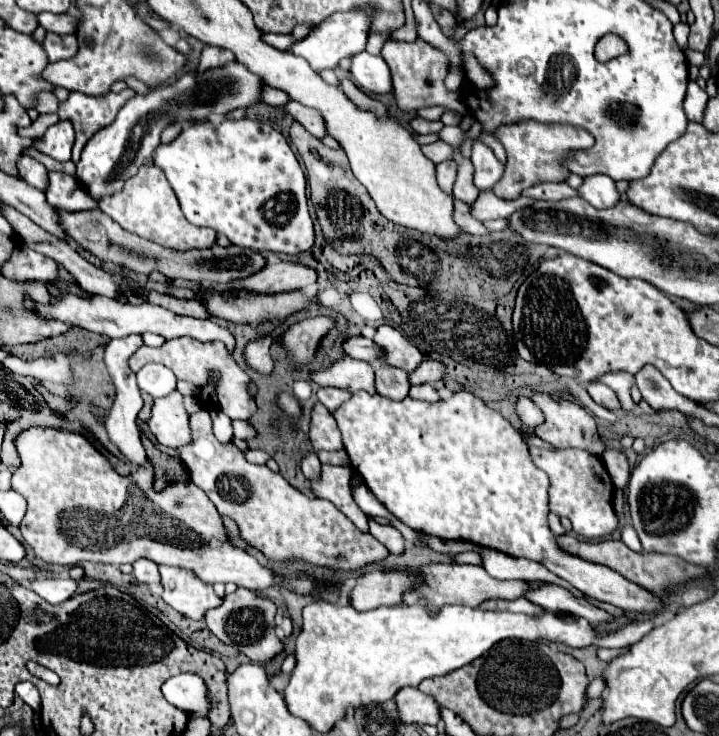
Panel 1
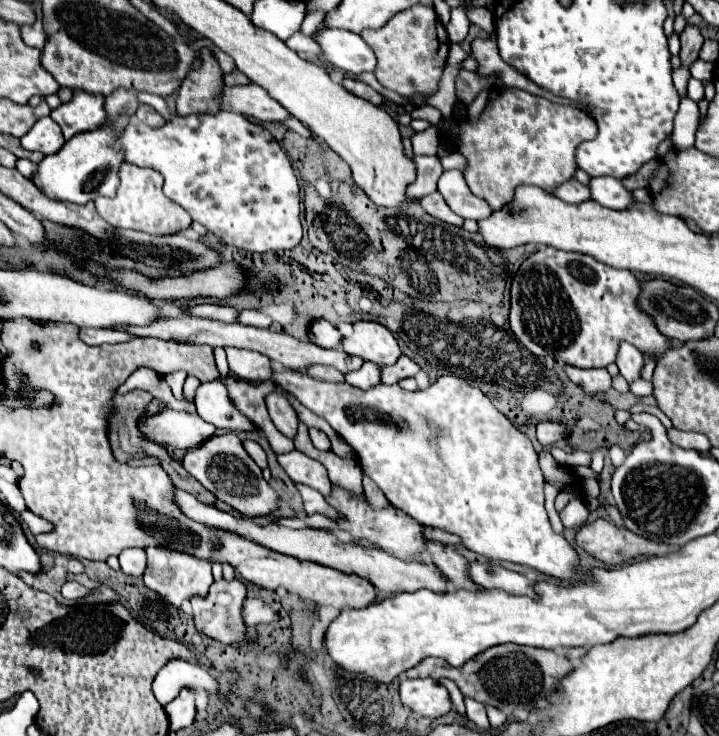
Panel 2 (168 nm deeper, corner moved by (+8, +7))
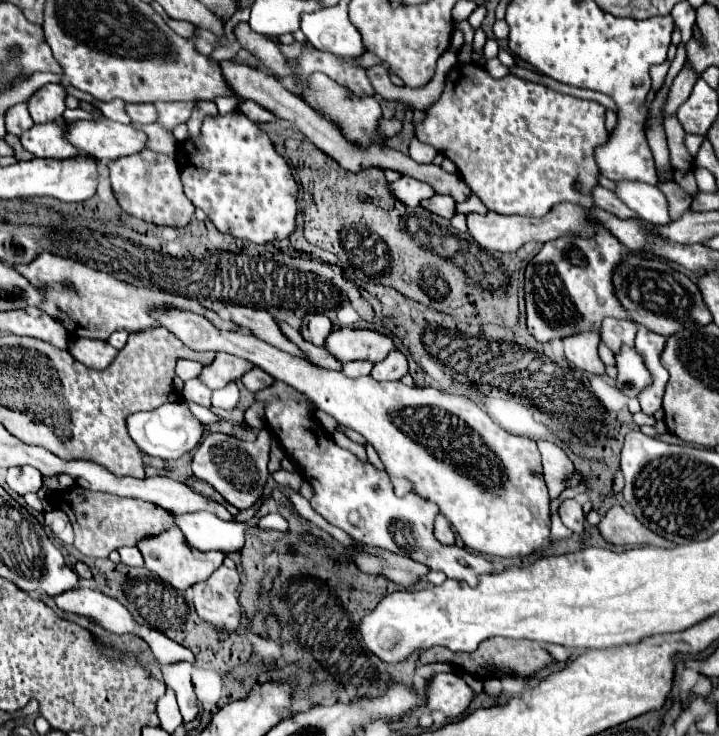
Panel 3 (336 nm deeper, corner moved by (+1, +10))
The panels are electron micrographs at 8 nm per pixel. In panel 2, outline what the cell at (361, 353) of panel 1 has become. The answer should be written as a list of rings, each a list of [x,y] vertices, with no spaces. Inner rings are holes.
[[[318,318],[318,320],[314,320],[310,324],[310,340],[314,344],[320,344],[322,348],[336,348],[336,346],[340,346],[340,338],[342,338],[340,332],[328,320]]]

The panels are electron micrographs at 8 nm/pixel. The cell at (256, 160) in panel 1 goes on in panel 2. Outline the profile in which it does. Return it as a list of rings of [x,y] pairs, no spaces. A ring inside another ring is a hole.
[[[218,112],[214,116],[176,116],[162,128],[150,128],[132,120],[122,130],[122,136],[118,136],[118,142],[114,142],[114,150],[124,150],[124,162],[156,168],[164,176],[164,194],[180,204],[192,220],[206,226],[224,244],[248,252],[268,252],[294,248],[302,238],[302,226],[298,220],[300,188],[292,164],[268,130],[248,122],[242,114]]]

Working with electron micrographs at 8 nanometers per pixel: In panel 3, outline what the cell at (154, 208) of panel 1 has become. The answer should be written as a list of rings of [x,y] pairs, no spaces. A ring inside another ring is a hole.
[[[145,149],[145,153],[113,161],[109,165],[109,171],[113,195],[127,215],[143,219],[153,225],[169,225],[169,227],[185,227],[193,219],[195,207],[183,193],[175,159]]]

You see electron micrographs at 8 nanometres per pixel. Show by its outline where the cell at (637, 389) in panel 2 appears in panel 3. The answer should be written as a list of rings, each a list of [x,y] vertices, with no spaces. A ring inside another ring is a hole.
[[[621,349],[619,355],[615,355],[617,359],[617,389],[623,391],[627,397],[637,397],[637,393],[649,385],[651,377],[649,371],[645,369],[639,353],[635,349]]]

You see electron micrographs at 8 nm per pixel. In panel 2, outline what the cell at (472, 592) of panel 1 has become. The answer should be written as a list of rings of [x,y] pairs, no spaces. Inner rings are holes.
[[[174,488],[174,504],[178,504],[178,508],[182,508],[184,516],[190,516],[190,520],[198,520],[200,524],[206,524],[210,528],[218,528],[218,530],[228,530],[234,532],[242,538],[250,538],[256,540],[256,544],[266,546],[274,552],[286,554],[286,556],[294,556],[298,560],[310,560],[322,566],[330,566],[334,570],[340,570],[344,574],[354,574],[360,576],[364,580],[370,580],[374,584],[376,590],[384,592],[384,594],[398,594],[398,592],[416,592],[420,588],[428,588],[434,592],[446,592],[448,590],[448,582],[442,578],[444,574],[434,566],[434,564],[418,564],[418,562],[404,562],[394,558],[392,554],[378,550],[378,548],[368,548],[368,546],[360,546],[360,544],[352,544],[352,542],[342,542],[338,540],[332,532],[324,532],[324,530],[290,530],[284,526],[258,526],[248,518],[234,518],[228,512],[220,512],[214,506],[202,504],[198,502],[192,494]]]

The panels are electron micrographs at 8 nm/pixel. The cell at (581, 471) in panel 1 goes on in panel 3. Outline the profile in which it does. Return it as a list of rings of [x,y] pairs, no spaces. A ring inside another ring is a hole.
[[[567,499],[559,505],[559,517],[561,521],[575,533],[583,531],[583,523],[585,523],[585,515],[583,515],[583,507],[581,503],[577,503],[575,499]]]

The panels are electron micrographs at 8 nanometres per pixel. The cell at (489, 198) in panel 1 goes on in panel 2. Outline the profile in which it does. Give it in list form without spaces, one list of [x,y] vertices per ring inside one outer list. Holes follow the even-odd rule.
[[[446,170],[438,180],[438,192],[444,196],[446,204],[462,218],[480,220],[486,218],[492,210],[486,200],[474,196],[464,180],[464,174],[458,170]]]

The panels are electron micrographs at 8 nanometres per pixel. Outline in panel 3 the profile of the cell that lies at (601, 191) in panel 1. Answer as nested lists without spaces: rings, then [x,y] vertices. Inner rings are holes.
[[[617,181],[613,193],[631,211],[635,211],[641,219],[645,219],[651,225],[665,225],[671,221],[667,213],[667,199],[655,185]]]

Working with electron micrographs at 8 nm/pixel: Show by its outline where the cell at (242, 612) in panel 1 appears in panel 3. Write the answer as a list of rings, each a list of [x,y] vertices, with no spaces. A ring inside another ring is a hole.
[[[221,565],[207,581],[193,585],[197,615],[217,631],[235,633],[241,625],[241,605],[235,595],[239,583],[239,571]]]

